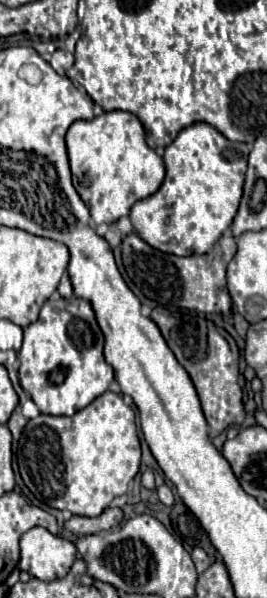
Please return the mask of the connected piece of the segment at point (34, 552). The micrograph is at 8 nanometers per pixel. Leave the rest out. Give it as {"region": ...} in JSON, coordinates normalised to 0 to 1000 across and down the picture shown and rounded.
{"region":[[[120,881],[97,888],[75,901],[75,918],[67,952],[105,955],[150,972],[232,968],[285,935],[285,911],[195,895],[165,881]]]}

